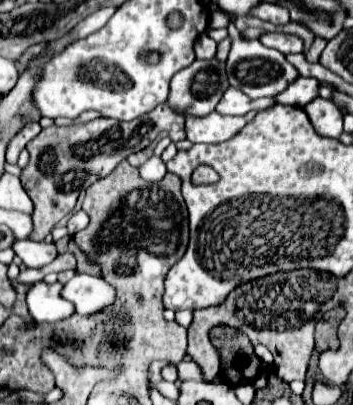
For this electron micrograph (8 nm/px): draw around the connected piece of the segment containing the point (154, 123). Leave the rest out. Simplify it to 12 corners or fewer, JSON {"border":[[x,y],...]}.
{"border":[[167,103],[137,117],[51,125],[19,179],[33,241],[159,133],[185,139]]}

